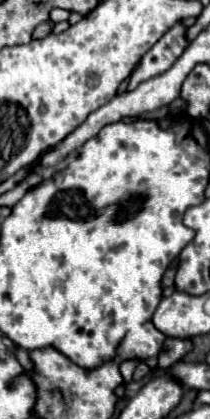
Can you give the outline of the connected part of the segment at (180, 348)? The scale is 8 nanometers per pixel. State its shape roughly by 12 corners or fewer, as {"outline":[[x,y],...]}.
{"outline":[[167,339],[157,369],[167,369],[191,351],[189,339]]}

